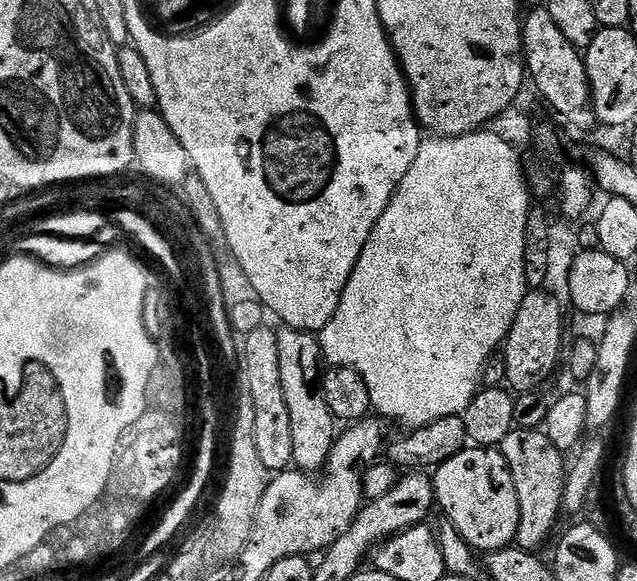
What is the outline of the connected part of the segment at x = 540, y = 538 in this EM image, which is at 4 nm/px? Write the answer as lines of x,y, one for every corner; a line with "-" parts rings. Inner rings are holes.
521,426
514,427
513,432
507,434
507,438
503,438
499,451
503,454
503,458
511,470
511,482
515,482
515,494
519,494
519,530
515,541
516,547
523,551
536,553
548,542
549,535
553,531
555,531
554,533
558,531
557,519
563,516
566,457
551,442
545,431
537,429
536,432
533,428
521,428

